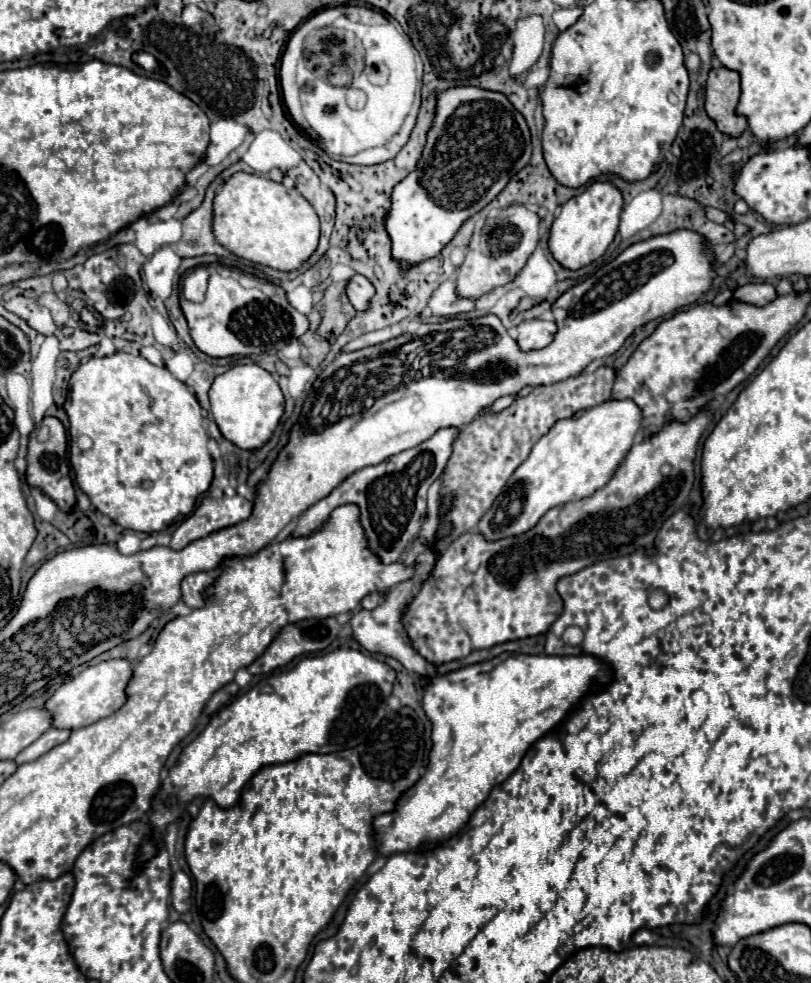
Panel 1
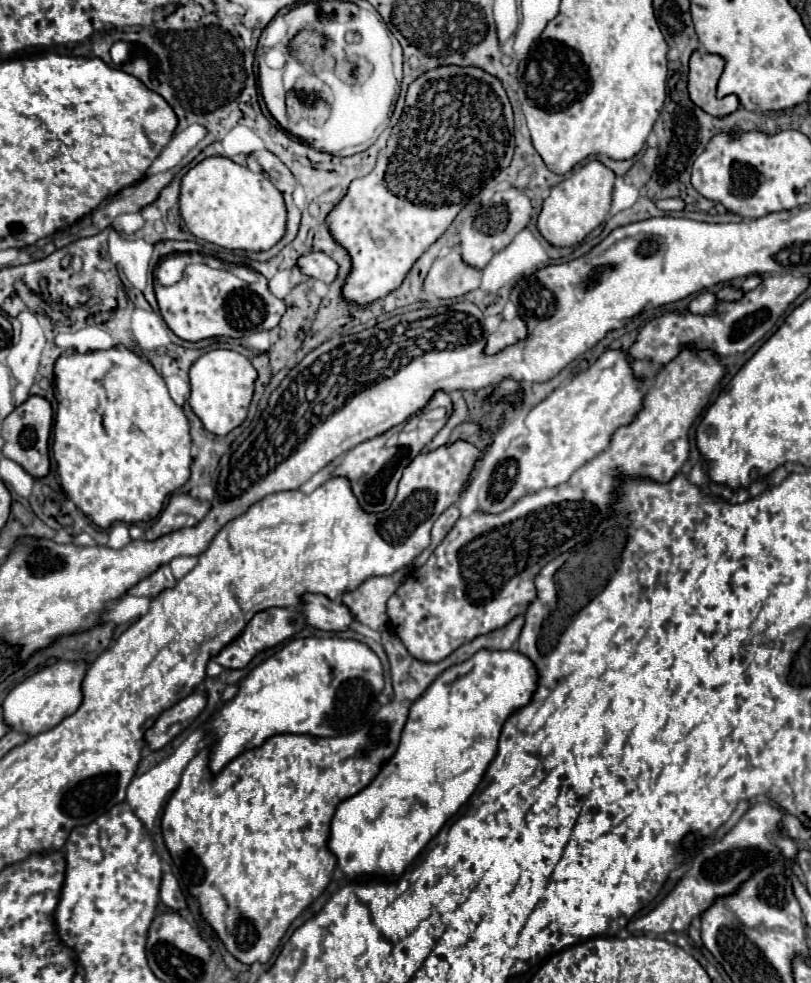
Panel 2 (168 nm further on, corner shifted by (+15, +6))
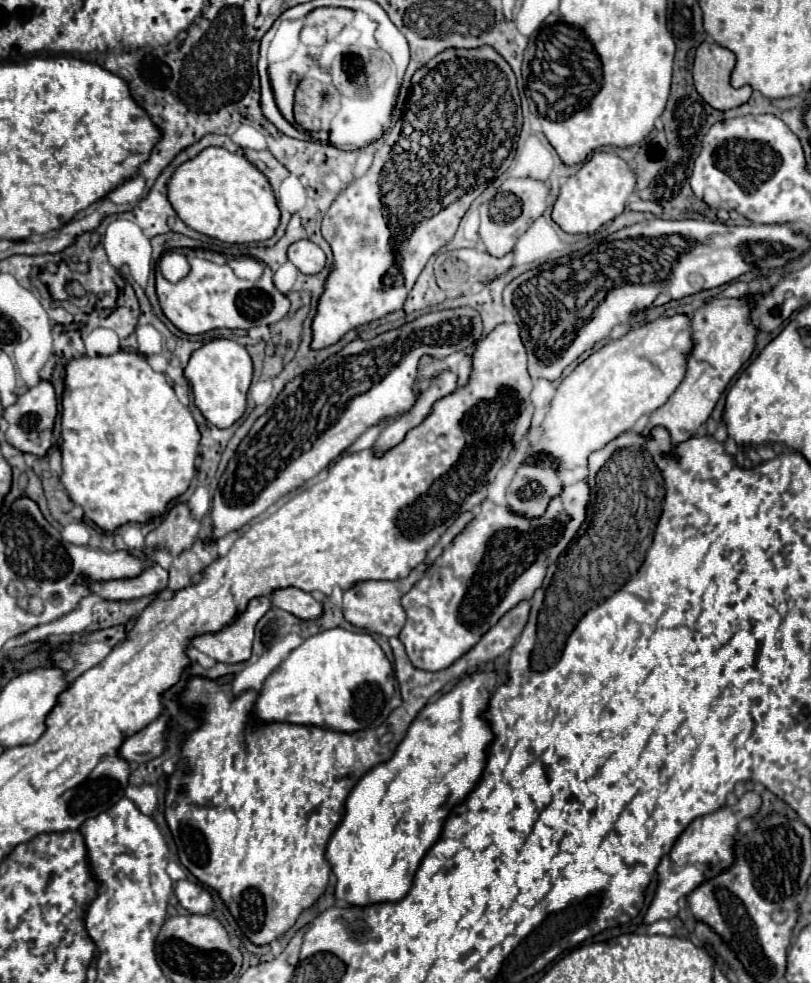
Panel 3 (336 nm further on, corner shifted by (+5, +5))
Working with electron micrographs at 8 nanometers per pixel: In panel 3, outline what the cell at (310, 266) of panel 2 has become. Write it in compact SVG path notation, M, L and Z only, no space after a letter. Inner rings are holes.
M299 240L295 244L289 246L289 260L303 272L303 274L319 274L325 264L327 264L327 258L325 258L325 252L309 242L309 240Z

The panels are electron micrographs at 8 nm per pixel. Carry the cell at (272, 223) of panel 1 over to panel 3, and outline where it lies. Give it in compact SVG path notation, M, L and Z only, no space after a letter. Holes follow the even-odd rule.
M205 148L197 158L181 164L167 188L175 212L179 212L179 218L189 228L227 244L269 240L281 222L275 192L267 176L243 154L233 154L225 148Z

